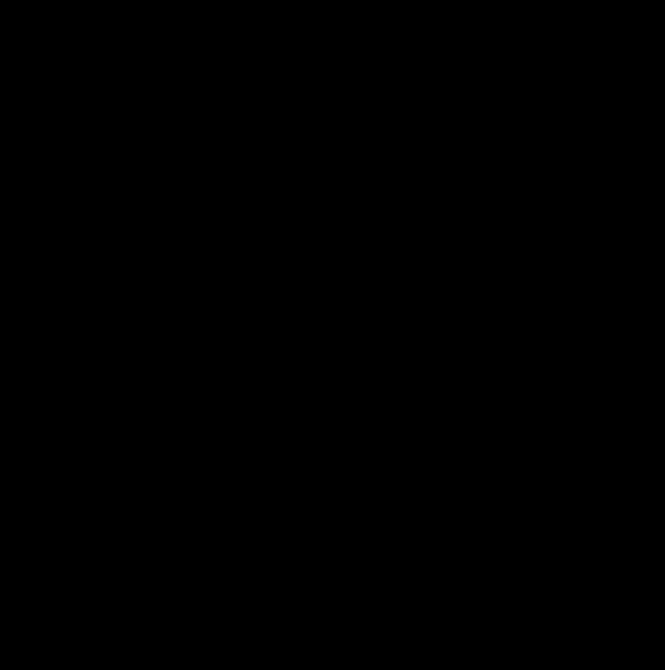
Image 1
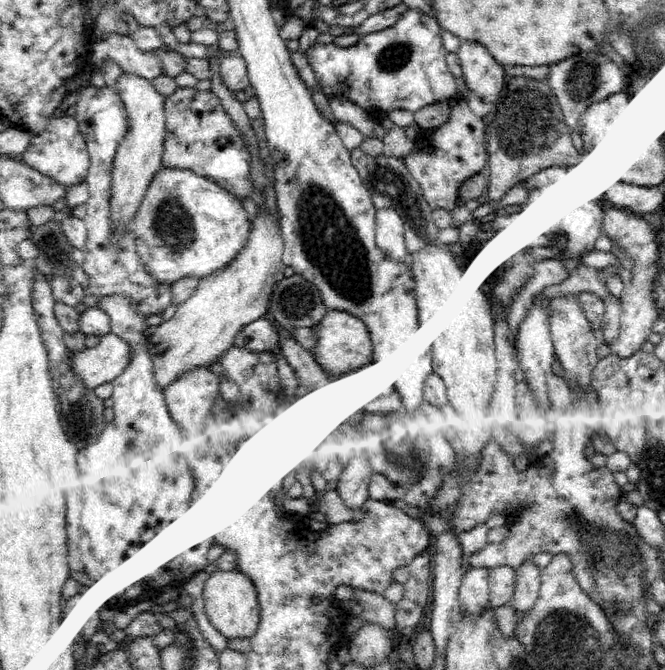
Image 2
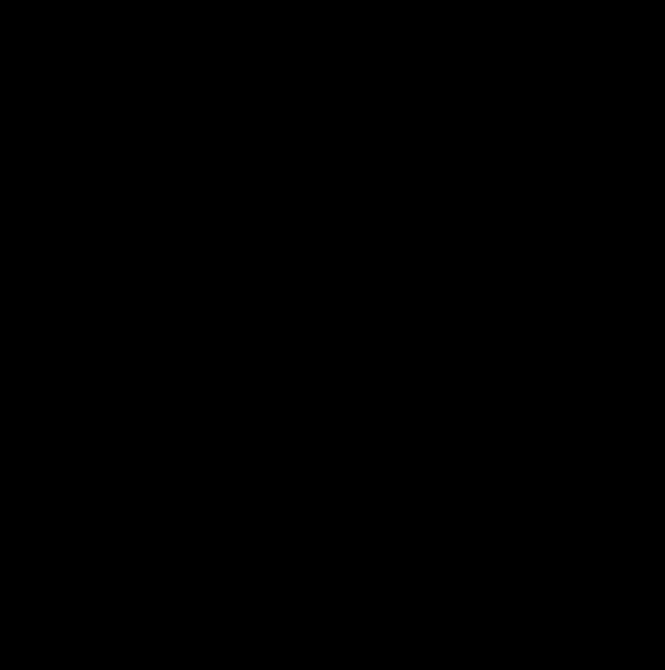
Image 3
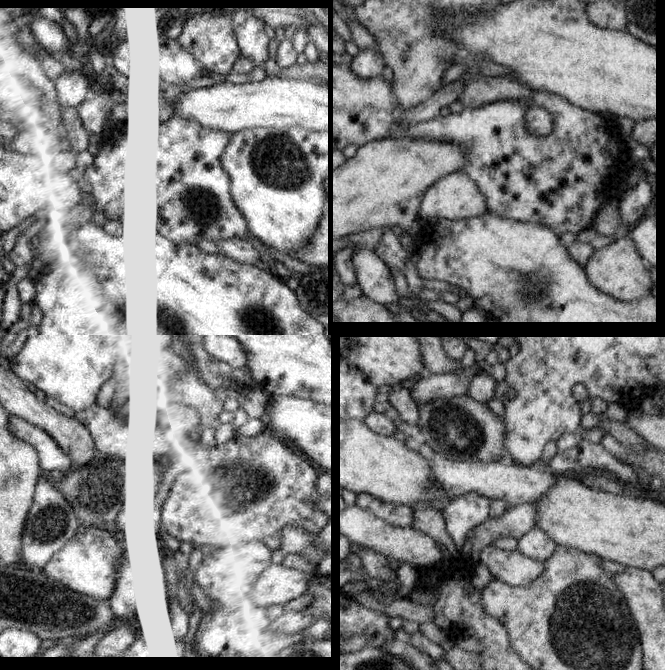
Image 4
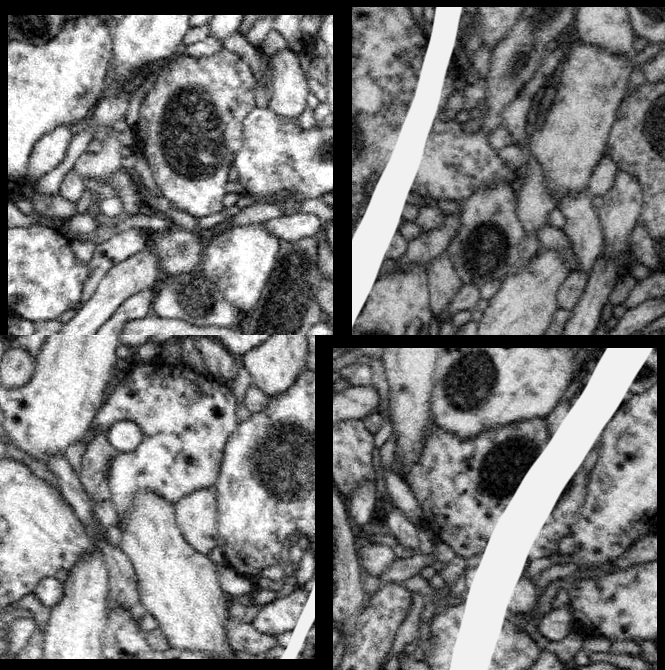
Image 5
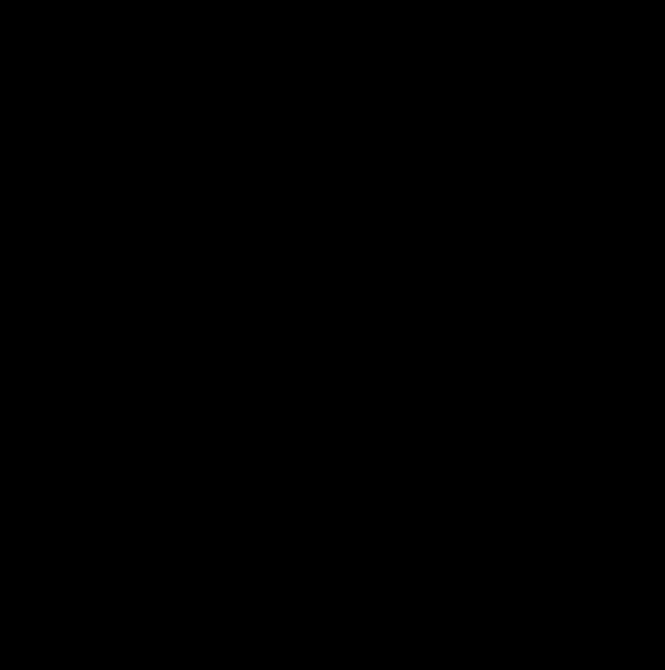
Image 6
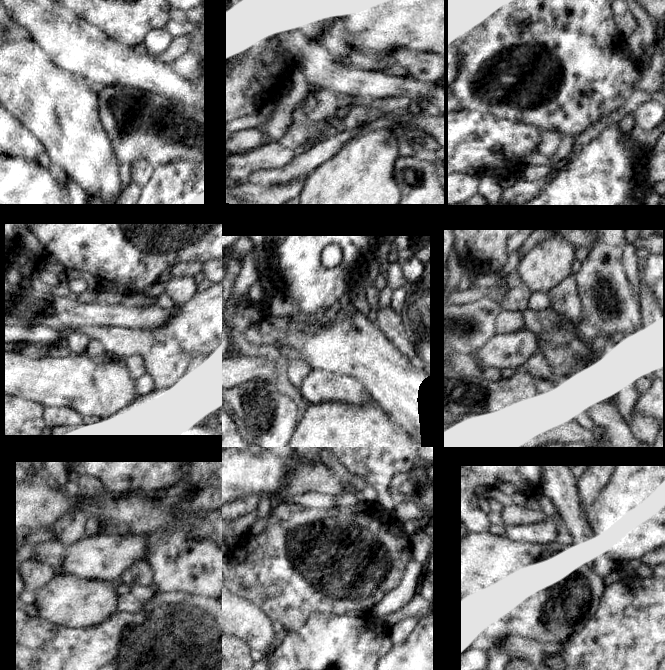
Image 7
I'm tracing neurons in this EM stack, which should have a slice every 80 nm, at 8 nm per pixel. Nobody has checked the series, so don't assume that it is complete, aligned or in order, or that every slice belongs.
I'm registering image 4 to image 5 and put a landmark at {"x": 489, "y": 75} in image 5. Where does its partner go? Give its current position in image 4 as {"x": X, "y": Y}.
{"x": 623, "y": 434}

